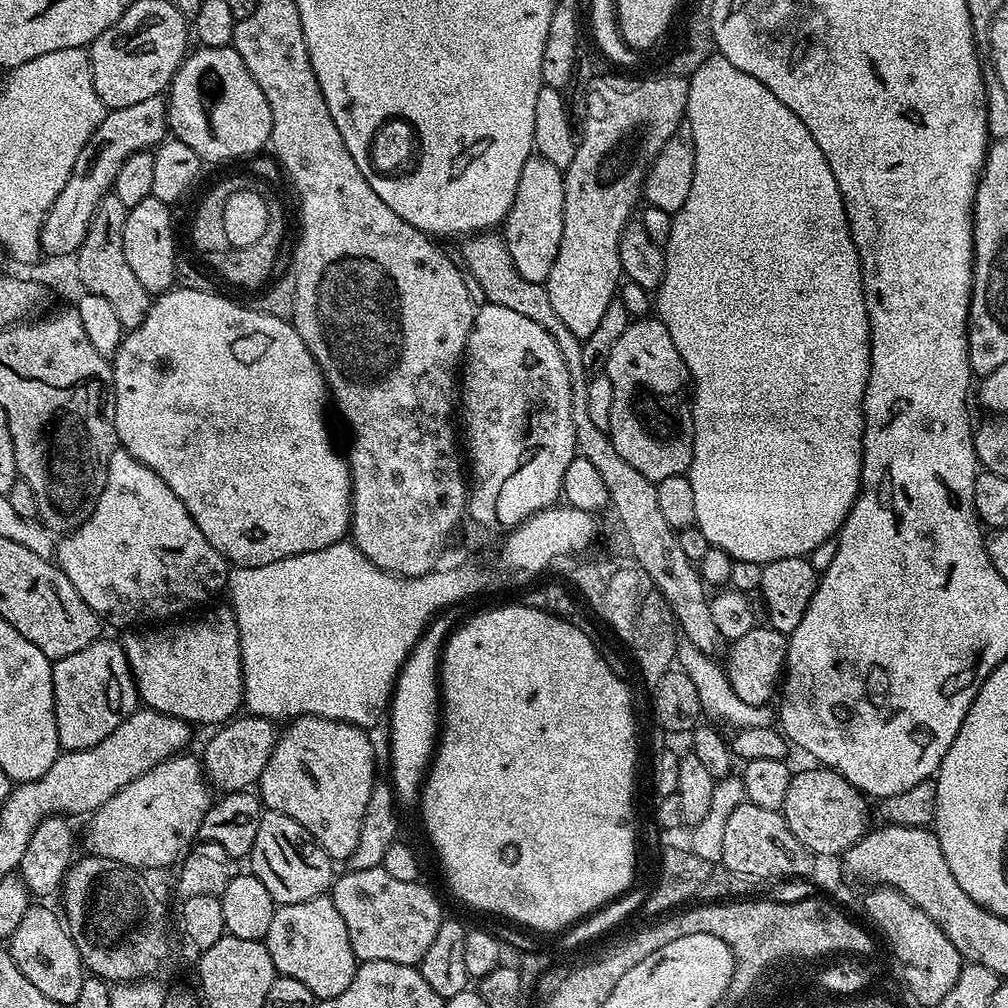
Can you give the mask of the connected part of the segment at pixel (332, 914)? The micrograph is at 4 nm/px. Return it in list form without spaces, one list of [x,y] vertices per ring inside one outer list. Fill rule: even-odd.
[[[331,895],[279,905],[263,941],[270,950],[277,973],[298,978],[317,1000],[342,994],[356,973],[358,961],[350,946],[350,934],[346,934],[346,922],[342,922],[342,914],[338,914],[338,906],[334,906]]]

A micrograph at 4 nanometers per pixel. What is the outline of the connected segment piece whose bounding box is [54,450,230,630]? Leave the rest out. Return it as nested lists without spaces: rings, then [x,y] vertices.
[[[117,450],[110,458],[106,486],[92,507],[90,518],[82,527],[59,537],[54,560],[62,574],[70,578],[74,590],[82,594],[82,602],[86,602],[86,606],[90,606],[105,625],[113,624],[123,630],[151,625],[148,624],[151,620],[168,622],[183,617],[180,616],[183,612],[206,603],[219,592],[221,595],[230,571],[224,555],[206,542],[206,534],[198,530],[194,518],[190,518],[174,490],[170,490],[154,470],[123,450]]]

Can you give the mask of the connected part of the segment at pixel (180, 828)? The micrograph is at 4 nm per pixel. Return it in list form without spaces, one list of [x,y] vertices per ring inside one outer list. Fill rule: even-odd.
[[[177,754],[169,760],[158,762],[146,774],[134,778],[114,798],[103,801],[96,811],[91,813],[88,824],[88,844],[93,853],[114,862],[122,862],[137,870],[144,868],[168,868],[184,856],[200,835],[200,824],[214,803],[214,792],[205,774],[204,765],[189,754]]]

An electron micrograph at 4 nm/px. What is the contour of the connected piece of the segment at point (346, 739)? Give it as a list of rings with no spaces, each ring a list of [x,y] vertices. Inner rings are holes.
[[[297,716],[287,725],[288,728],[279,733],[276,738],[276,745],[270,754],[270,760],[266,762],[266,768],[262,770],[258,781],[258,795],[260,803],[267,811],[277,812],[278,814],[286,814],[290,818],[294,818],[294,822],[298,822],[298,826],[302,826],[308,831],[312,837],[322,846],[322,850],[326,850],[326,854],[334,862],[347,861],[352,856],[354,846],[358,846],[358,834],[362,830],[362,818],[366,814],[366,802],[370,802],[370,794],[378,783],[376,777],[376,752],[372,749],[372,740],[365,729],[347,724],[341,720],[331,720],[330,718],[322,718],[321,716]]]

